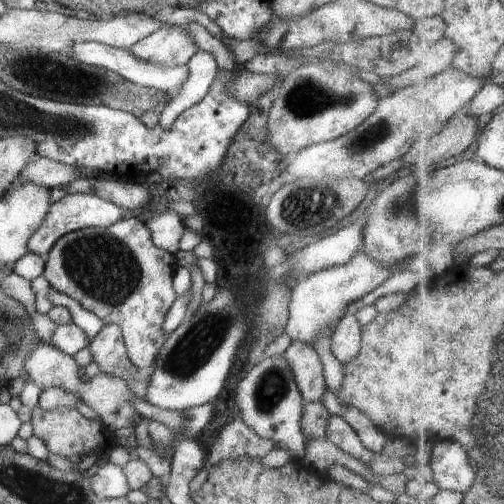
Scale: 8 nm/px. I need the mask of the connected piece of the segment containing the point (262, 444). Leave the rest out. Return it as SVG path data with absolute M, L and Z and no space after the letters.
M237 414L235 418L225 422L213 438L213 445L207 452L205 463L214 466L223 460L261 460L274 447L271 440L256 436Z

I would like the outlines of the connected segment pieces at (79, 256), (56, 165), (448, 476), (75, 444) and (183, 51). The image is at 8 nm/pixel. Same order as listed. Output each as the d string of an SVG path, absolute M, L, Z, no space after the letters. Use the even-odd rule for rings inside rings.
M133 216L119 218L107 228L85 227L65 233L48 250L42 275L51 289L75 300L103 324L117 324L129 360L137 368L145 368L166 338L161 325L176 298L172 277L177 267L174 254L155 248L149 229Z
M39 157L21 169L17 179L51 189L57 185L69 184L73 180L79 180L79 172L75 170L75 167Z
M456 441L434 442L432 459L426 465L434 482L443 490L468 494L476 484L477 468L467 452Z
M38 406L30 409L30 423L32 435L36 436L46 446L49 453L57 454L59 457L67 458L70 456L83 454L105 454L106 450L112 450L117 446L111 430L105 428L101 420L85 418L73 408L51 408L51 410L41 410Z
M169 24L157 28L127 48L127 52L137 60L171 67L185 65L197 51L198 47L188 31Z

